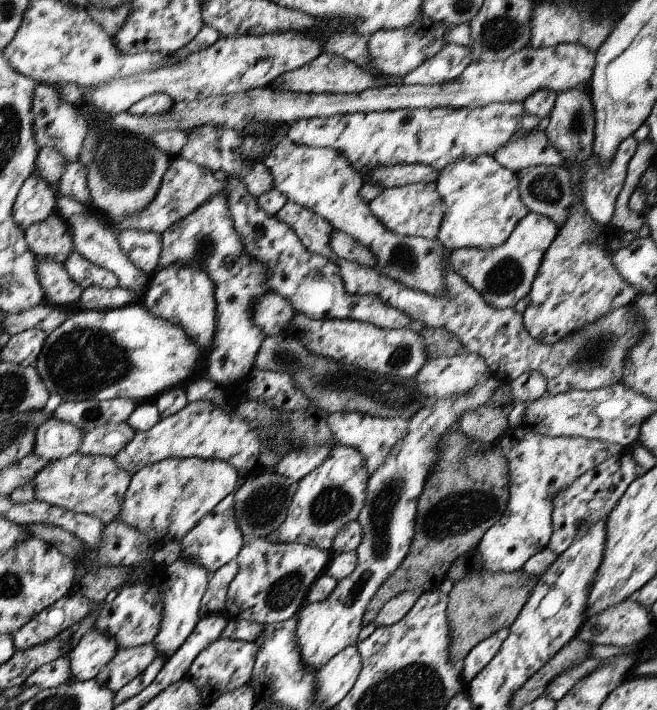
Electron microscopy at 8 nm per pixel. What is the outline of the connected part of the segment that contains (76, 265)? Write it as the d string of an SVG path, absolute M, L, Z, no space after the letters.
M75 250L69 254L63 265L70 278L83 290L88 287L112 290L119 286L118 277L114 272L90 262Z

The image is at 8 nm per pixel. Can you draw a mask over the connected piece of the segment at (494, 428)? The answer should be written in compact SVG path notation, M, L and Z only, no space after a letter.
M486 404L465 412L459 418L457 428L470 440L492 443L497 442L510 426L507 414L500 407Z

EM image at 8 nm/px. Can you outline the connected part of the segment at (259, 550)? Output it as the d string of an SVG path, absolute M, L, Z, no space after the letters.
M246 538L235 560L239 569L229 584L226 606L221 615L229 620L257 622L261 625L284 622L296 616L306 604L312 583L328 568L333 552L302 543Z

